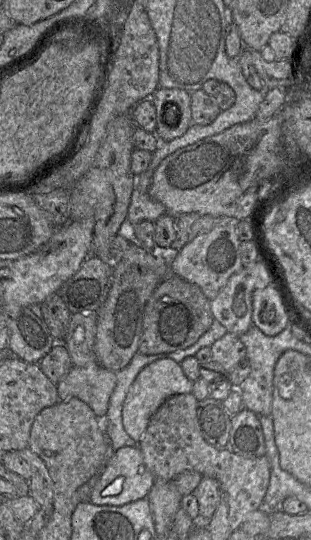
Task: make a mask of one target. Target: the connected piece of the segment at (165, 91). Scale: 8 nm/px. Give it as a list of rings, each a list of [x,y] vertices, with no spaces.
[[[159,87],[153,94],[156,109],[155,134],[161,142],[169,142],[181,137],[193,124],[191,112],[191,94],[183,89]]]

